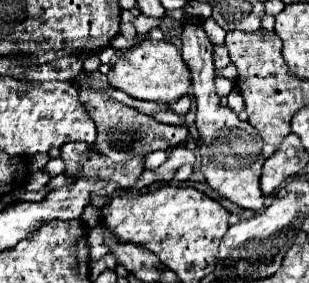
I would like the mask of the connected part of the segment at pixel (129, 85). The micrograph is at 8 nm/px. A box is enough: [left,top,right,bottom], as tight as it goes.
[107,39,191,105]

